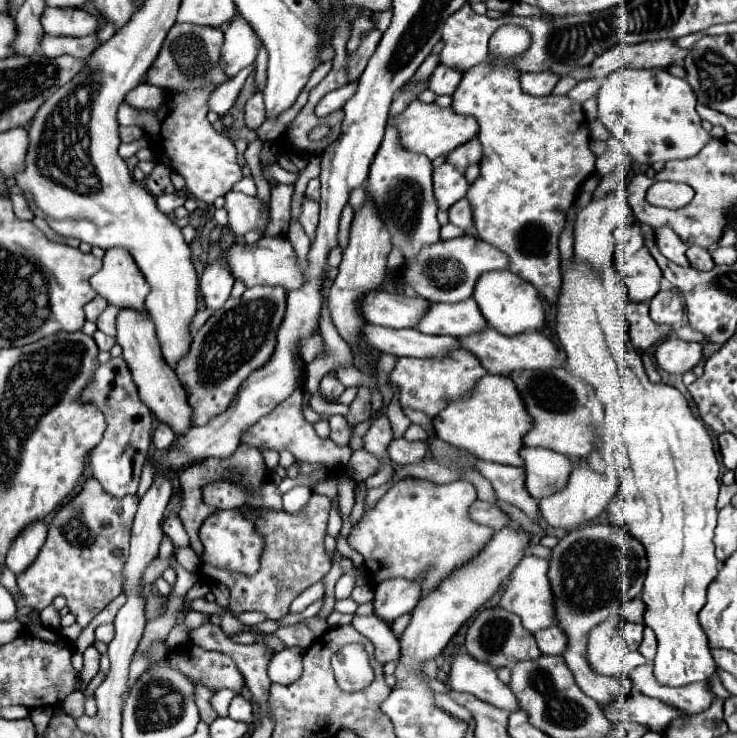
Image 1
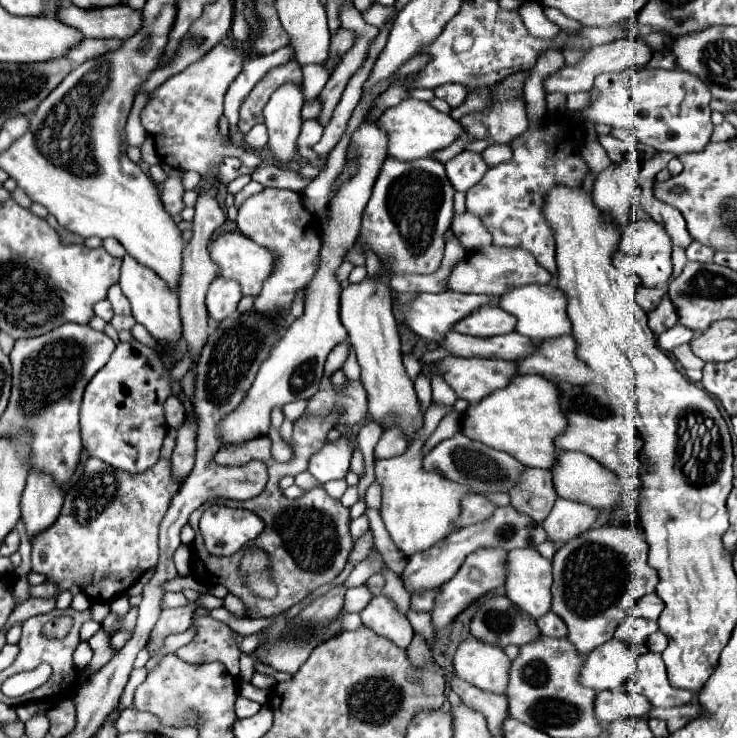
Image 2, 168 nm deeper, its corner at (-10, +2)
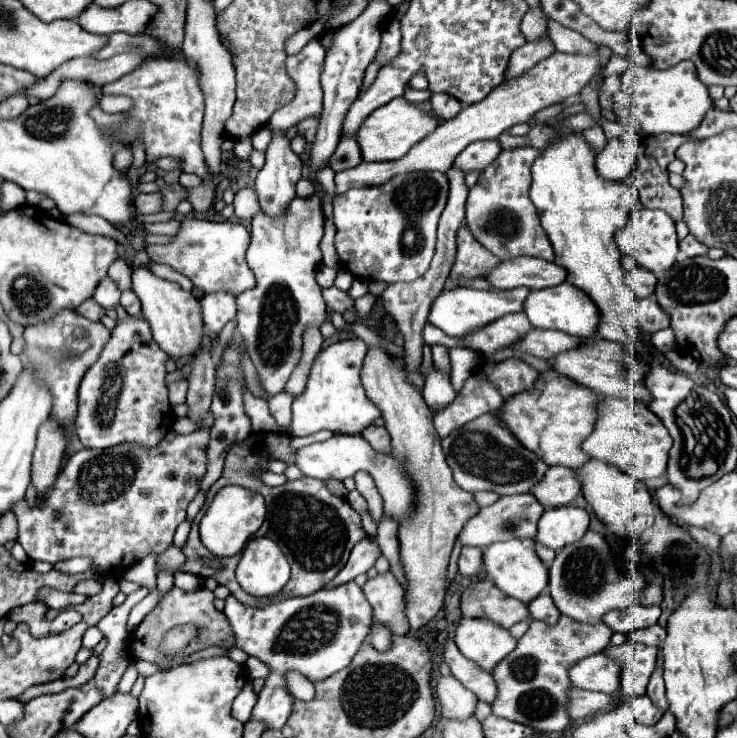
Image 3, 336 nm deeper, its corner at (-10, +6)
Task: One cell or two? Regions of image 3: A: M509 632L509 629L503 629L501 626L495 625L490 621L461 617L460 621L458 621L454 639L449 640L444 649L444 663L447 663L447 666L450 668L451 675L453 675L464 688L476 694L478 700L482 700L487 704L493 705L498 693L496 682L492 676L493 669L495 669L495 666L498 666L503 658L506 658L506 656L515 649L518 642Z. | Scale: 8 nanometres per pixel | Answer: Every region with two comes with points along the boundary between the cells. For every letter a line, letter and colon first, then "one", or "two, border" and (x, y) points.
A: two, border (454, 639), (453, 643), (467, 658), (491, 674)

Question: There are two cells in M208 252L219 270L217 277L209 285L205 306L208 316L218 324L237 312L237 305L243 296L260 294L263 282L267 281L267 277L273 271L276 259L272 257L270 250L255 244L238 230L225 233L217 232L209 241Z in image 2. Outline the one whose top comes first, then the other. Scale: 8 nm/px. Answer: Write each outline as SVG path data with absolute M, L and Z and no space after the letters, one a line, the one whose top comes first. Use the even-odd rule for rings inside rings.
M238 230L225 233L217 232L209 241L208 252L211 260L219 268L217 277L233 279L234 282L239 283L243 296L257 296L260 294L263 282L267 281L267 277L273 271L276 260L272 257L270 250L255 244Z
M215 277L208 288L205 299L205 306L208 316L216 322L216 324L229 318L238 310L239 300L243 298L239 283L233 279Z

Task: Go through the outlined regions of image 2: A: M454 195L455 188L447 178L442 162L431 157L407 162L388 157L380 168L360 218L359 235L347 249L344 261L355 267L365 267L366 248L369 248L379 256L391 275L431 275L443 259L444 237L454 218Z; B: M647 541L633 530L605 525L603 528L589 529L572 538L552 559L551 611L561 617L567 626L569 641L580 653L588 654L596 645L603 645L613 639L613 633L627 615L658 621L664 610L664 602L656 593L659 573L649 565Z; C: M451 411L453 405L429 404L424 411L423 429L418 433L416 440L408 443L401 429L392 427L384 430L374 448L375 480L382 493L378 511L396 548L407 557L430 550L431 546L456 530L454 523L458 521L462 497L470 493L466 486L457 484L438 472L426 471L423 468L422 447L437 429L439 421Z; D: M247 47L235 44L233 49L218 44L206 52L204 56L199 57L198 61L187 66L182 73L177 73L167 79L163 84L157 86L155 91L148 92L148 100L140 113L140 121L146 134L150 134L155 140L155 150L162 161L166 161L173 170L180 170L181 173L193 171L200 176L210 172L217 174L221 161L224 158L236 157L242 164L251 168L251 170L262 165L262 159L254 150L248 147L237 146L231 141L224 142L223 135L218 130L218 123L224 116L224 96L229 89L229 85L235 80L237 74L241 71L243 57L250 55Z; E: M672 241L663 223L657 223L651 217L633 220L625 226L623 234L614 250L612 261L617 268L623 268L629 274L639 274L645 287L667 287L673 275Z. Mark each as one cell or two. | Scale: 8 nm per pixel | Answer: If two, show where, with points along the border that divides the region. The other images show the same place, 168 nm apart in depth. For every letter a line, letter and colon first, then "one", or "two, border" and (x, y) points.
A: one
B: two, border (655, 592), (651, 591), (639, 597), (630, 607), (630, 612)
C: two, border (410, 443), (405, 451), (399, 455), (375, 459)
D: one
E: one

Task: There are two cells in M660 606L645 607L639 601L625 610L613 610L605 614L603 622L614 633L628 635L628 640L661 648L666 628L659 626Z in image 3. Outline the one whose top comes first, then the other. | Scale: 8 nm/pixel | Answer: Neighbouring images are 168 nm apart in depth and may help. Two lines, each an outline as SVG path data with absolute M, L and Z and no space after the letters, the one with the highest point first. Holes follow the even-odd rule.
M639 601L625 610L613 610L605 614L603 622L614 633L629 635L634 630L650 628L658 624L662 611L660 606L645 607Z
M655 624L650 626L650 628L643 628L630 632L628 635L628 640L661 648L663 641L665 641L665 637L666 628L659 626L659 624Z

